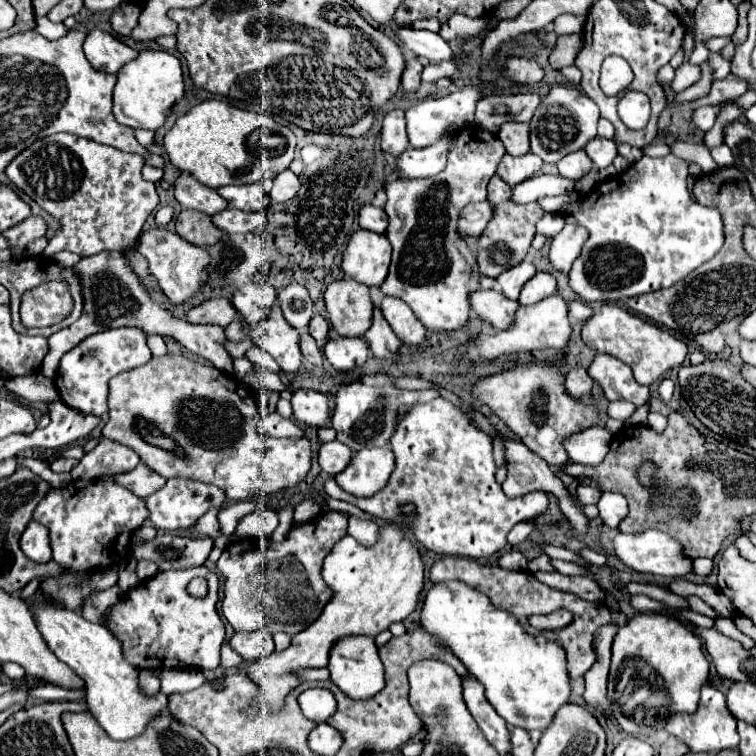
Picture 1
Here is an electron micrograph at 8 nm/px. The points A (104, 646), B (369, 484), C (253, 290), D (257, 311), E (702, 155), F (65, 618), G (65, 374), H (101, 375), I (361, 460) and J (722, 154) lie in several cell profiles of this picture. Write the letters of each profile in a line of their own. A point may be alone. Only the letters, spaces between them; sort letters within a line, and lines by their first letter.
A F
B I
C D
E
G H
J

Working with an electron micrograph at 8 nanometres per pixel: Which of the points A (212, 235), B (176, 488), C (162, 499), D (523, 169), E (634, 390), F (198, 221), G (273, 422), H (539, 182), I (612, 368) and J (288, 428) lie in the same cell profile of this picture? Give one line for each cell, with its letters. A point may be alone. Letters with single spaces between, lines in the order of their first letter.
A F
B C
D
E I
G J
H

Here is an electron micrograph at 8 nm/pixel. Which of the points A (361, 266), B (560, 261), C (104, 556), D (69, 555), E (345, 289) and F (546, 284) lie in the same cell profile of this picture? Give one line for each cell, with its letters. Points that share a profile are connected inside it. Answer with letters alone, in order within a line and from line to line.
A
B
C D
E
F

